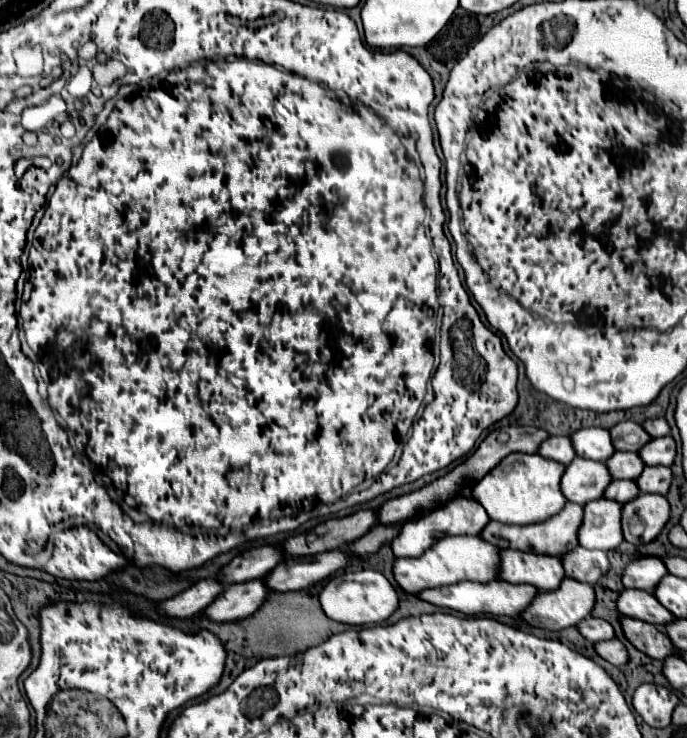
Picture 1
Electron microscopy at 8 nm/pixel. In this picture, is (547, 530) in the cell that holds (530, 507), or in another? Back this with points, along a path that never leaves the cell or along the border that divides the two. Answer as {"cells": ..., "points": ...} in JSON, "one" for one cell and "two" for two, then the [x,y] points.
{"cells":"two","points":[[491,520],[499,521],[506,525],[541,523],[543,520],[555,515],[555,512],[560,512],[567,502]]}

